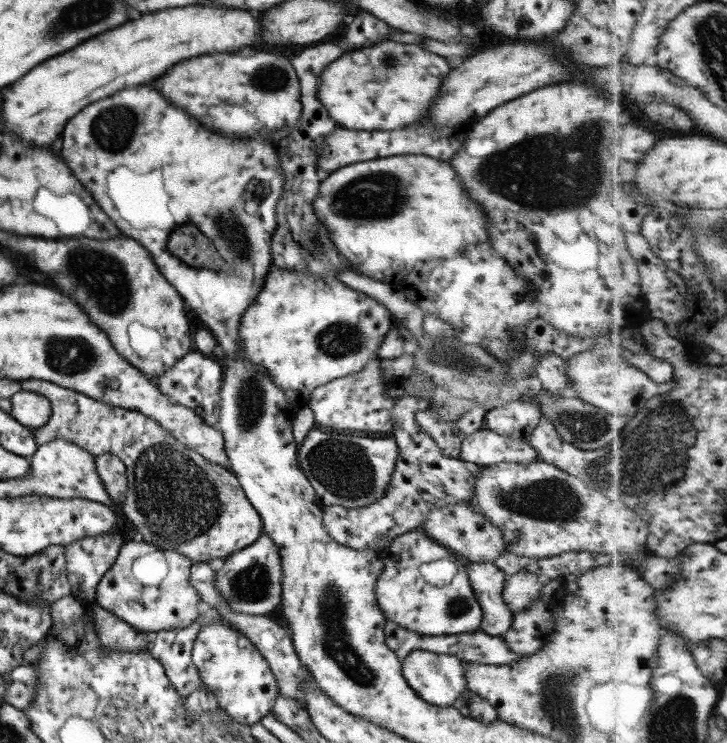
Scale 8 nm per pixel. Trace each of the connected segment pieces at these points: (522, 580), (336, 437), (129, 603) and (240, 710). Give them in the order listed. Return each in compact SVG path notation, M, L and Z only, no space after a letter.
M520 570L504 579L501 596L514 615L522 611L531 601L537 600L543 579L533 573Z
M311 429L298 444L296 459L303 476L309 481L321 507L333 505L345 509L354 509L370 505L386 491L397 458L397 443L391 437L351 438L343 434L326 434Z
M124 541L115 562L99 579L93 601L142 632L185 628L203 609L198 594L190 585L192 563L179 552L163 551L150 542Z
M216 622L204 624L192 644L190 657L200 679L232 721L251 725L270 713L275 697L279 695L276 680L267 661L244 634Z

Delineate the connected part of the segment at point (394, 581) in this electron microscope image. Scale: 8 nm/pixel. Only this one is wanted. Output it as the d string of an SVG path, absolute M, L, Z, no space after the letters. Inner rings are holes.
M421 529L400 534L390 542L384 555L380 557L382 567L375 580L374 595L384 618L425 637L450 636L479 630L482 612L468 583L464 562L451 554L450 560L457 564L458 570L450 583L443 587L428 585L417 571L417 560L411 556L415 550L421 552L421 546L427 552L425 544L419 542L425 542ZM403 538L407 538L407 552L403 552Z

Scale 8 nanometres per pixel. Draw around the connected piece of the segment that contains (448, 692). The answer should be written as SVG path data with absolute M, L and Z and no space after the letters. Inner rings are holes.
M412 650L401 659L401 674L409 688L425 702L443 708L452 706L455 699L467 689L464 677L465 667L466 662L457 657L424 650Z

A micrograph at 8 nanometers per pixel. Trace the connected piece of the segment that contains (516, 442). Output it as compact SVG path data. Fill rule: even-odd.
M487 428L476 430L462 440L458 459L477 467L538 460L527 440L497 434Z

